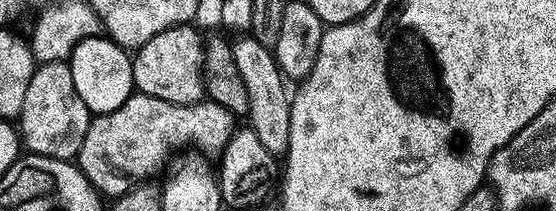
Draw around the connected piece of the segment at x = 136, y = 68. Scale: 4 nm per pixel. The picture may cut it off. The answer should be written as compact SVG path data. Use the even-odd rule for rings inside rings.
M182 24L168 28L152 37L144 46L135 50L132 58L132 83L135 90L146 96L158 97L159 100L174 104L192 104L203 100L206 84L203 78L204 37L199 34L193 24Z

